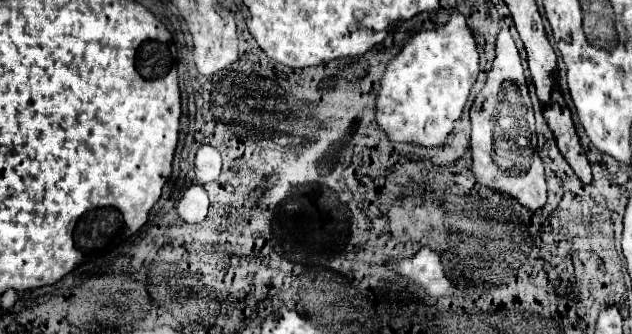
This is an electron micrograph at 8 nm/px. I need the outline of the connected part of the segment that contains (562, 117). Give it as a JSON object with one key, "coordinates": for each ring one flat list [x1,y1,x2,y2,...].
{"coordinates":[[554,89,554,93,552,93,552,105,548,109,544,109,544,119,546,119,548,127,552,129,552,133,556,137,556,145,558,145,562,157,566,159,566,163,572,167,572,171,578,175,578,179,588,185,592,181,590,163,588,163,584,149,580,145,580,139,576,135,568,107,560,107,556,103,556,99,562,99,558,89]]}

